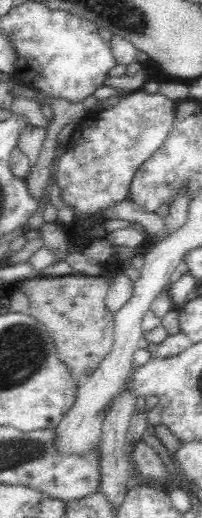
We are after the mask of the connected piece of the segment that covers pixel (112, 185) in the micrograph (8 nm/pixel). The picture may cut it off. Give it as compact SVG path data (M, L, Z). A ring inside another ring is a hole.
M139 90L127 93L115 107L89 112L74 124L56 175L63 201L81 215L93 216L129 199L133 177L173 128L176 103L159 93Z

